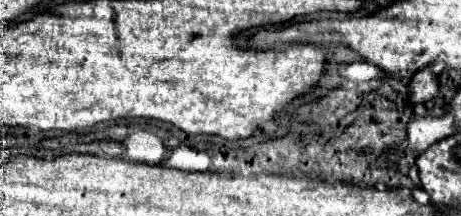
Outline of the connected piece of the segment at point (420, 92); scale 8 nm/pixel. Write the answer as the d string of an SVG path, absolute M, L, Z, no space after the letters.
M432 64L428 68L422 68L420 72L416 72L408 84L408 94L410 94L410 102L428 102L436 96L438 92L438 76L432 72Z

